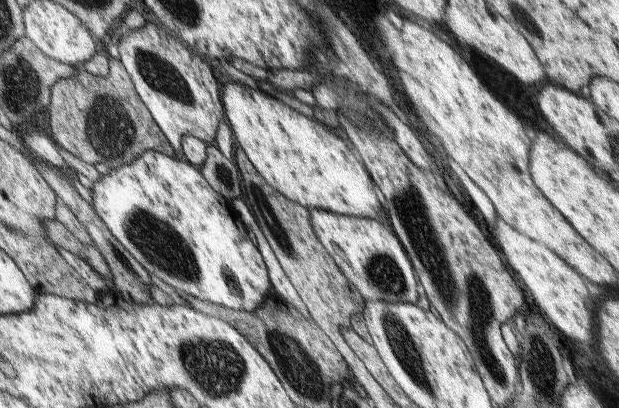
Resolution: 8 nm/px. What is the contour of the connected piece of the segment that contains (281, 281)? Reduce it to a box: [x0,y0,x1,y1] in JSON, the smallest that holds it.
[231,197,309,317]

